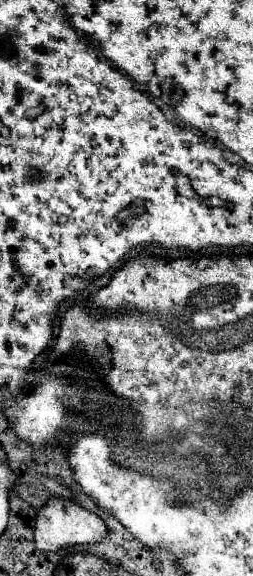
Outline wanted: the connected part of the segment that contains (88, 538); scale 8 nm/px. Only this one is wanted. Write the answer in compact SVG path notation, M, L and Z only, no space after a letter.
M49 498L47 504L37 512L35 544L43 552L57 552L73 544L99 544L107 536L107 530L109 530L107 524L99 516L81 508L79 504L59 500L59 498Z

